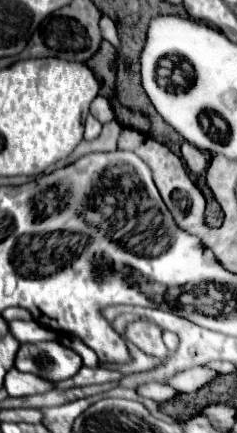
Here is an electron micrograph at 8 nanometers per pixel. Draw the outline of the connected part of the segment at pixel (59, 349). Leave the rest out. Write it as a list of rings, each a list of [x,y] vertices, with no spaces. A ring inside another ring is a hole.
[[[34,343],[22,345],[16,355],[16,369],[22,373],[34,373],[46,381],[58,383],[76,375],[82,367],[82,359],[62,343]]]

